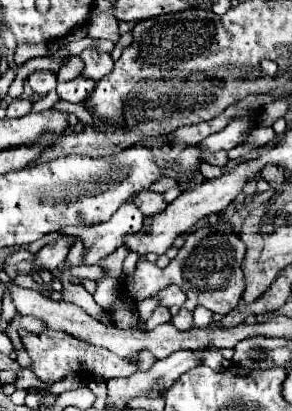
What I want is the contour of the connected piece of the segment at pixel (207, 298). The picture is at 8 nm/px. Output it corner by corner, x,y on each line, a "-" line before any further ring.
216,221
214,229
212,229
212,223
208,223
202,229
190,233
186,237
184,247
178,251
176,259
172,259
164,269
156,267
150,261
138,261
136,269
134,269
134,279
132,279
132,291
122,293
122,297
132,301
130,311
138,321
138,325
134,329
146,331
144,321
138,315
136,303
144,301
146,297
156,295
158,291
162,291
162,287
168,287
172,283
180,285
186,291
186,303
180,307
178,315
172,317
172,325
178,327
180,331
186,331
186,329
194,327
192,313
198,305
210,309
212,313
220,313
220,315
230,313
238,305
238,301
242,299
242,293
244,293
244,273
240,269
244,251
246,251
244,243
240,241
240,237
236,233
230,231
230,225
222,223
222,221

